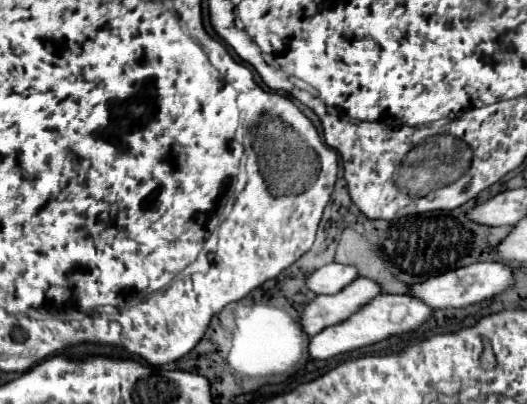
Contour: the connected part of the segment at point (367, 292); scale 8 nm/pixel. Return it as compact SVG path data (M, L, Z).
M359 278L355 284L349 284L343 292L335 296L317 296L311 304L305 306L301 314L301 324L309 336L319 334L321 330L345 322L361 306L369 304L375 296L385 294L381 284L371 278Z

